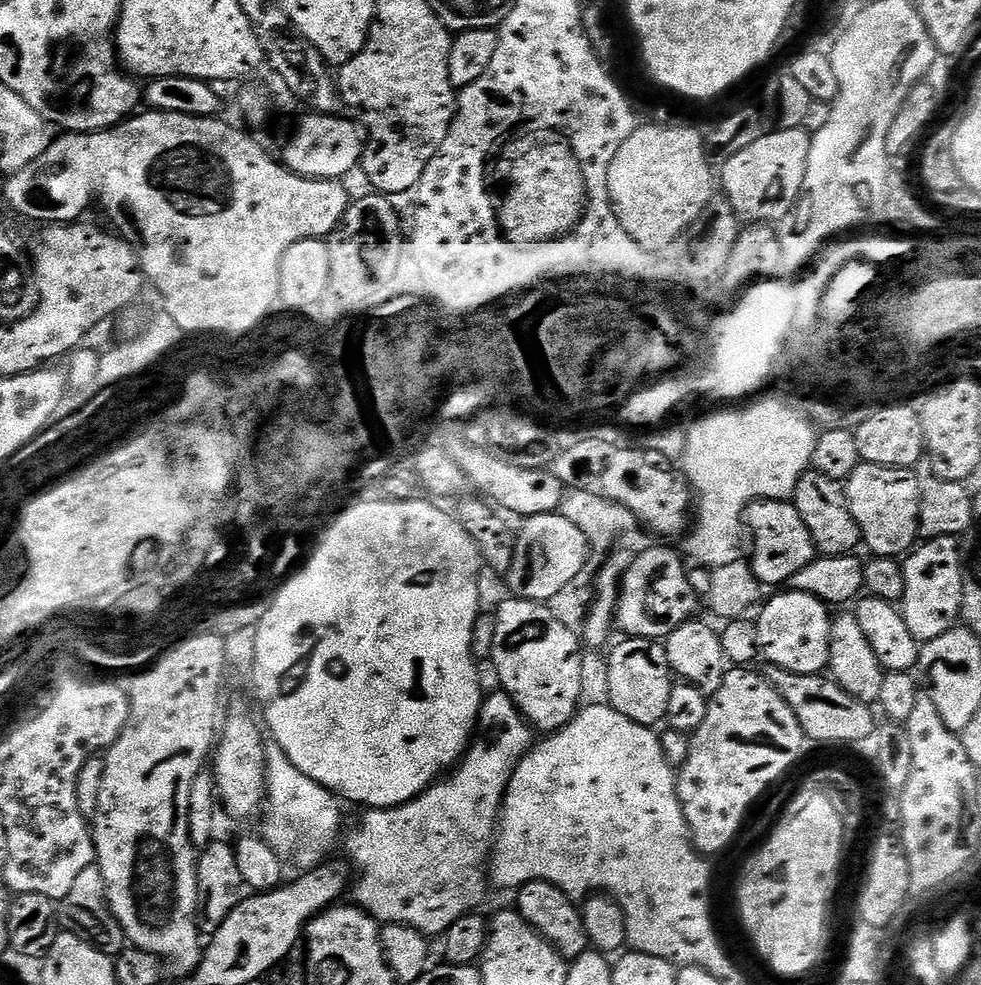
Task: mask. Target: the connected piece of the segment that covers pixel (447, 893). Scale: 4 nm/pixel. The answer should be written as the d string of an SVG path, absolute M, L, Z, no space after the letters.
M503 690L488 692L484 697L483 704L480 705L480 717L476 719L476 730L468 745L468 751L464 754L464 759L452 769L451 773L436 781L431 788L428 788L420 796L415 796L410 802L399 804L397 808L373 808L363 813L364 817L360 820L360 828L356 828L348 836L344 848L348 851L347 859L360 871L360 877L356 876L354 880L354 890L356 886L355 903L363 908L369 916L376 917L377 921L384 924L405 924L414 930L424 933L429 938L443 937L448 931L448 927L458 918L469 915L472 908L484 896L484 880L486 884L486 865L490 859L490 853L494 843L494 837L498 831L498 821L500 819L500 806L504 803L504 795L508 789L510 778L522 762L522 758L534 747L534 729L525 719L523 714L516 708L514 701L509 698Z

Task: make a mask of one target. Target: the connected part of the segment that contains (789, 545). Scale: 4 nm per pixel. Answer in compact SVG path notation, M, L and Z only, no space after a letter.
M755 500L745 508L742 520L747 531L748 528L752 531L750 565L761 585L787 585L795 572L817 559L816 543L812 540L810 530L806 530L795 503L788 500Z

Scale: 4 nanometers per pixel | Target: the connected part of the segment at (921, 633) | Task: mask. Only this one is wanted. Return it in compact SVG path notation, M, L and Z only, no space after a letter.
M955 535L934 537L917 543L902 560L904 566L904 598L902 611L910 634L927 642L949 632L961 619L964 602L964 562L962 548Z

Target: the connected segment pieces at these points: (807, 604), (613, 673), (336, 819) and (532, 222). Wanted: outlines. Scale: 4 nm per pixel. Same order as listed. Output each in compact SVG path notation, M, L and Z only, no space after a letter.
M780 590L776 597L755 617L760 643L760 656L767 663L790 670L794 674L820 674L827 669L830 658L830 642L832 641L833 617L828 616L829 605L824 601L805 592Z
M639 638L621 639L621 644L607 657L609 670L609 700L626 718L639 724L656 726L666 714L666 702L670 702L670 690L674 673L666 658L663 643Z
M274 742L265 743L264 746L264 783L266 785L266 811L264 816L264 832L262 838L278 854L278 858L285 865L293 864L296 870L316 868L329 859L332 846L336 842L336 835L340 832L340 807L341 801L335 792L322 787L314 778L306 778L290 758Z
M548 145L546 148L532 148L532 151L516 160L509 176L509 190L502 209L502 226L507 236L523 240L526 246L538 243L540 236L554 238L558 234L557 230L563 229L566 224L563 208L568 204L568 192L572 198L584 192L580 189L580 167L569 147Z

